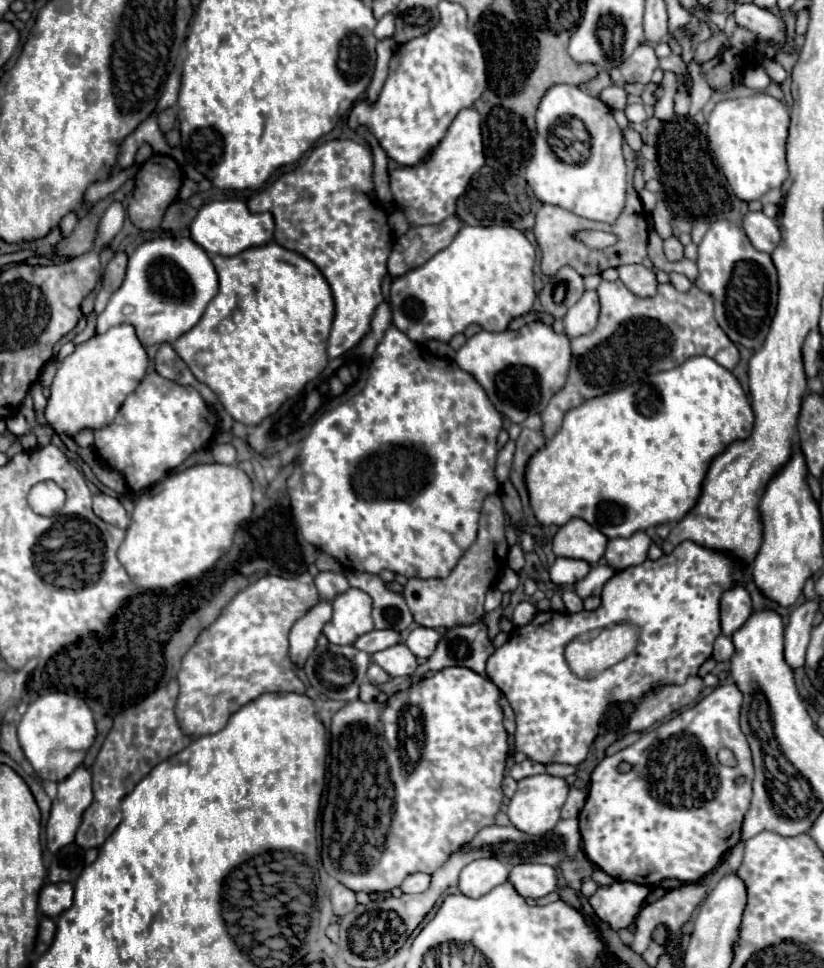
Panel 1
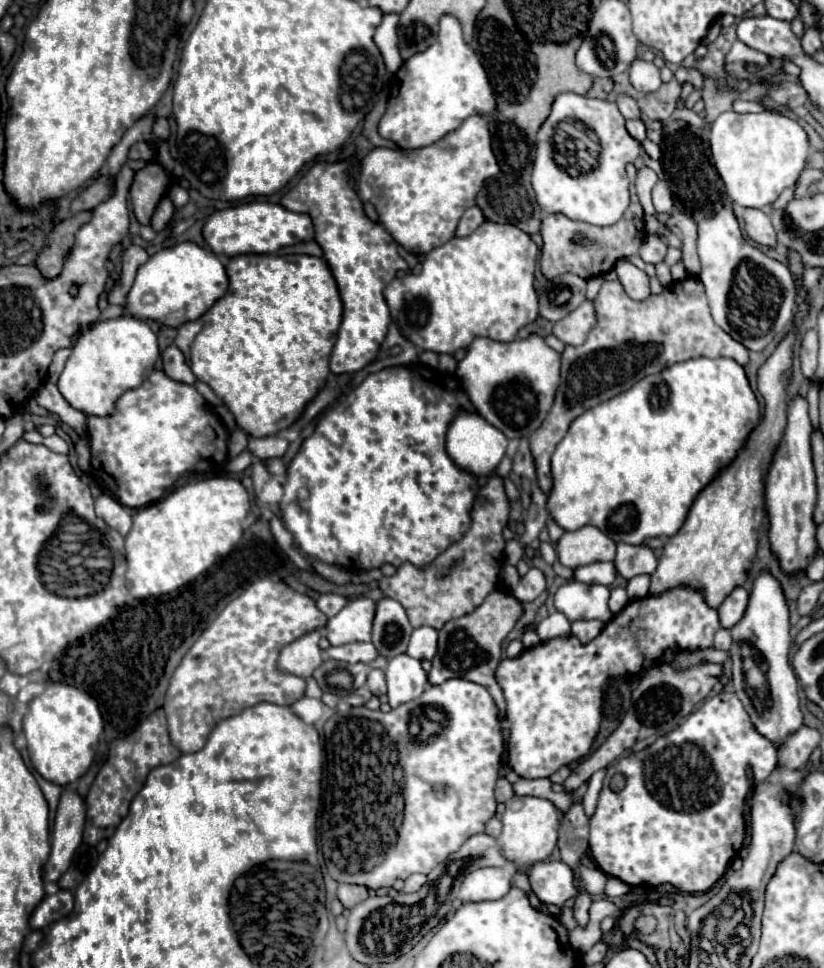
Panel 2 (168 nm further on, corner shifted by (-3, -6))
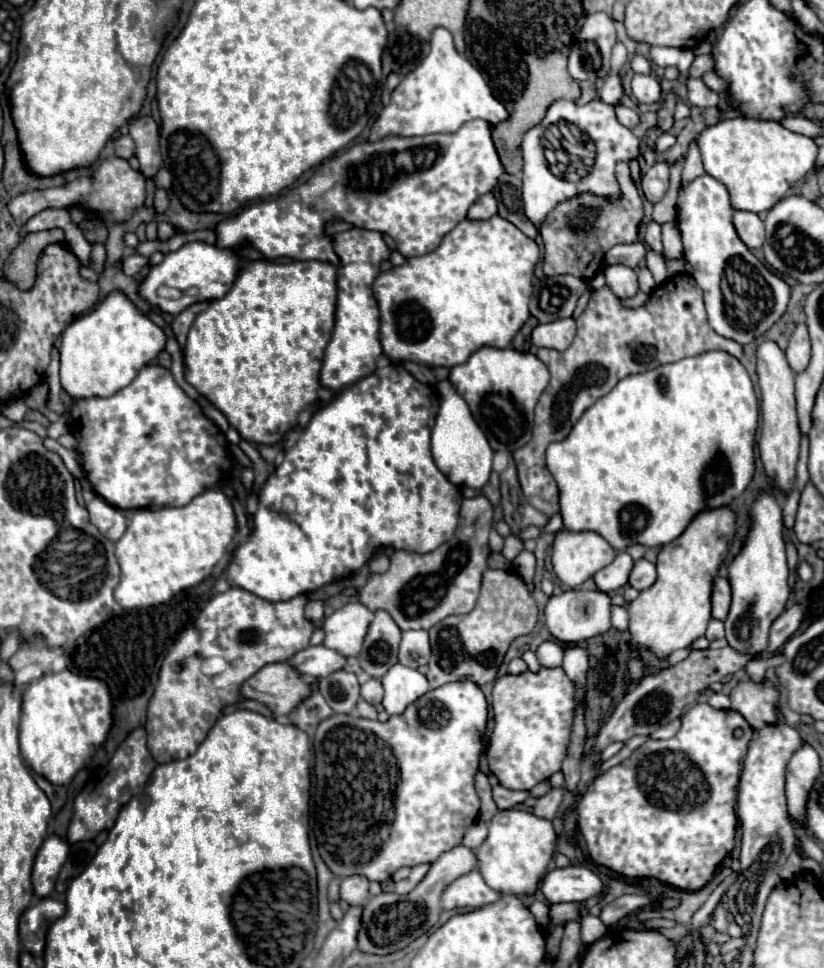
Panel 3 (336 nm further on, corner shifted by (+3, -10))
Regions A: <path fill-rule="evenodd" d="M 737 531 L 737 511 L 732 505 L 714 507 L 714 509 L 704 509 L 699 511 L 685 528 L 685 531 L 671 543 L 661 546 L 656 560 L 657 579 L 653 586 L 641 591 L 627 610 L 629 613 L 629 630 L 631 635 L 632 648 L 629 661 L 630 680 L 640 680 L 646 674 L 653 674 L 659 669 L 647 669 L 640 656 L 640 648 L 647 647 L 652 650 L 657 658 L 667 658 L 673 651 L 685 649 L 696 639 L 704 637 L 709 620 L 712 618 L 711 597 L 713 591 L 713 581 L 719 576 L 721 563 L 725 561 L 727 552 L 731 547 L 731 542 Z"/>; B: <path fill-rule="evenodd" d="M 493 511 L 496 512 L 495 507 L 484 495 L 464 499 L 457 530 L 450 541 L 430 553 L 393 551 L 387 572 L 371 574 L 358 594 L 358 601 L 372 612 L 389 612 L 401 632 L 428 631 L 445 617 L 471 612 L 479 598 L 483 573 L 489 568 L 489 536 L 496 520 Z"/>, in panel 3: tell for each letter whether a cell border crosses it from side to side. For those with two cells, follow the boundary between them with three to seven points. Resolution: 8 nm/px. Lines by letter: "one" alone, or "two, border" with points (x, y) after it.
A: one
B: one

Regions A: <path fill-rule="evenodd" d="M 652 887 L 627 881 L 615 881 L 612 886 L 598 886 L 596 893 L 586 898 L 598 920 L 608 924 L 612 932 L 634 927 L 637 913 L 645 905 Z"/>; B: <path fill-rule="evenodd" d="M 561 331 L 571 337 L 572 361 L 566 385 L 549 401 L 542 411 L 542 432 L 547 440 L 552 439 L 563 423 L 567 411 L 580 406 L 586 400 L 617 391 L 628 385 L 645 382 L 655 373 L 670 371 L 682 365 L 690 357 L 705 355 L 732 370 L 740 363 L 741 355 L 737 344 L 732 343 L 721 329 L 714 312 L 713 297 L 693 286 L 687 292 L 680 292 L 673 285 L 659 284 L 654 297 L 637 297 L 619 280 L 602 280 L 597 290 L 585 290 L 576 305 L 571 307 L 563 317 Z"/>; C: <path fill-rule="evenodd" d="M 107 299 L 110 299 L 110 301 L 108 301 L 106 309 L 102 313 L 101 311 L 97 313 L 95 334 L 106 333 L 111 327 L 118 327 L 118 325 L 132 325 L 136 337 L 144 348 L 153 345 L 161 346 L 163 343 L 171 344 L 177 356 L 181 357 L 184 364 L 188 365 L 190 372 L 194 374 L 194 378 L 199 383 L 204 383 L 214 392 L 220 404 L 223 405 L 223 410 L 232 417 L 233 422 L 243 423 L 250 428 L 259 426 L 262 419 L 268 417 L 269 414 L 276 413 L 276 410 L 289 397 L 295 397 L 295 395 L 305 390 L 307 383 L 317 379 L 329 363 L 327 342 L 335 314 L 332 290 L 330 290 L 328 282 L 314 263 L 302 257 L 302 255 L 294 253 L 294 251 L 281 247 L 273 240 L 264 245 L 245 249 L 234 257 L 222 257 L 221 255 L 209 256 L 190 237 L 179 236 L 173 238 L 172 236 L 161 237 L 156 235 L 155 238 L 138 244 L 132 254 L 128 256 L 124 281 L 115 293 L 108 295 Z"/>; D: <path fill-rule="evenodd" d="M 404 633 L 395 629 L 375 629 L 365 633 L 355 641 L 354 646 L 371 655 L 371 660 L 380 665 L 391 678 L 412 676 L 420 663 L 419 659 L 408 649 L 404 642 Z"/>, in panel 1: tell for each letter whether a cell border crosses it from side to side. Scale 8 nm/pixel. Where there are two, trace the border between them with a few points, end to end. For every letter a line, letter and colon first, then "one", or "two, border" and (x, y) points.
A: one
B: two, border (597, 290), (600, 309), (595, 327), (585, 334), (571, 338)
C: two, border (211, 256), (210, 260), (218, 280), (217, 291), (207, 303), (197, 323), (171, 344)
D: two, border (403, 641), (377, 650), (371, 656)

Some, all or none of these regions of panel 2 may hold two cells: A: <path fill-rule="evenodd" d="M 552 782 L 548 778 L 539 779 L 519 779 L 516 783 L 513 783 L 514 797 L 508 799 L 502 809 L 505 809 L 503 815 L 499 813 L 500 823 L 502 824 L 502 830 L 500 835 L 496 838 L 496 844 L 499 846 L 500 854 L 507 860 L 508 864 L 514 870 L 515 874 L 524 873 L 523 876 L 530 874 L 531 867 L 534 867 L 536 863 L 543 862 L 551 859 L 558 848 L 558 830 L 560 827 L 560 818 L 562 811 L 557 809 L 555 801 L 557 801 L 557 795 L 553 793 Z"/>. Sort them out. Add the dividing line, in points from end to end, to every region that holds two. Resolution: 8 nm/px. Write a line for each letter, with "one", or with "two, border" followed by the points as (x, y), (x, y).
A: two, border (515, 795), (547, 798), (554, 805)

